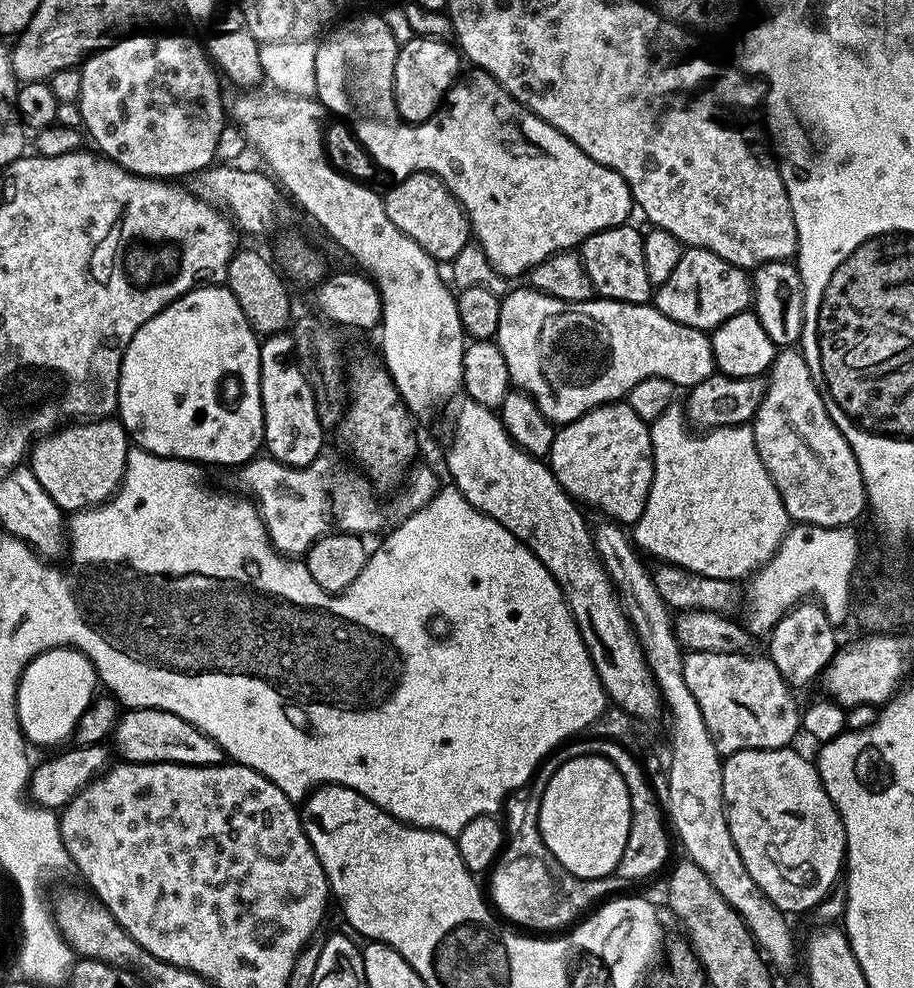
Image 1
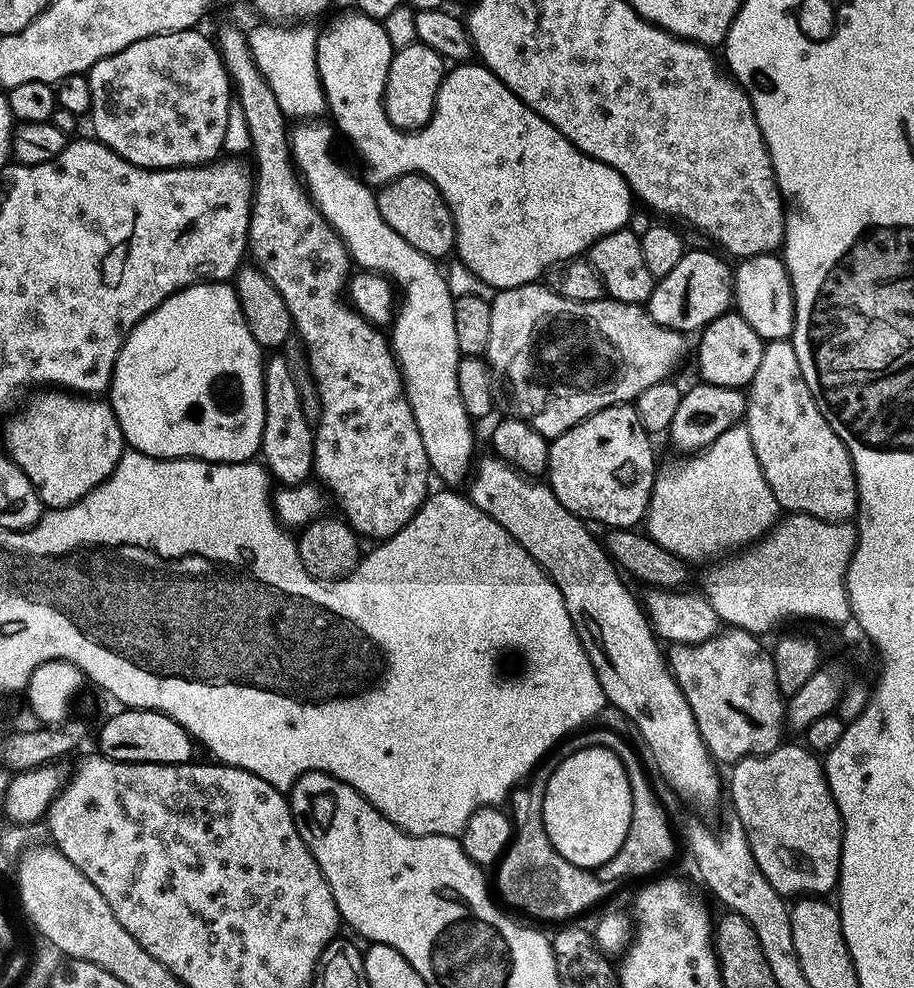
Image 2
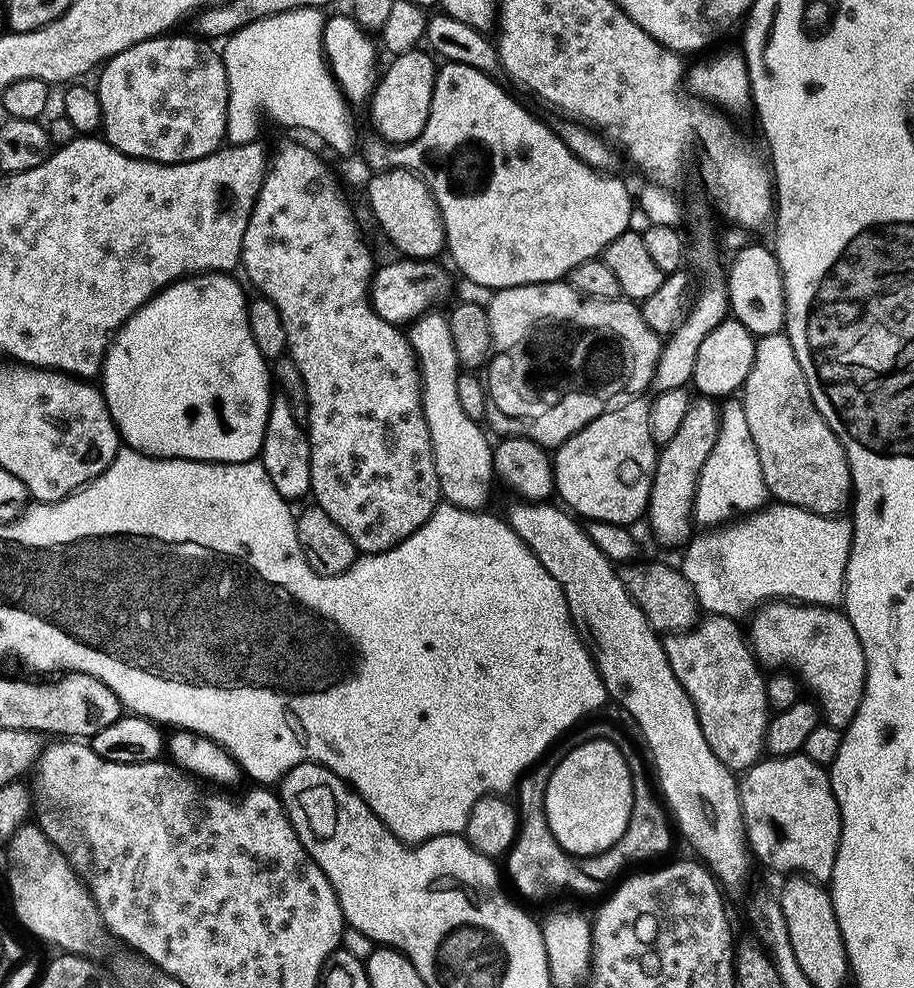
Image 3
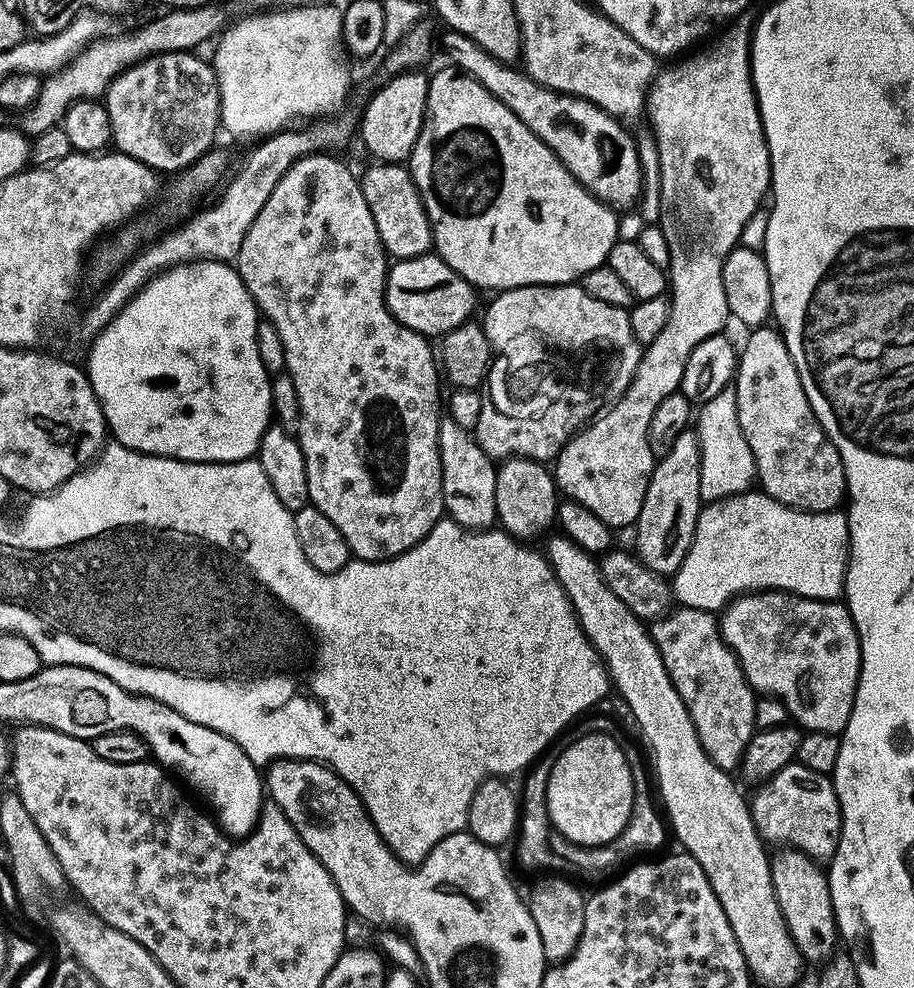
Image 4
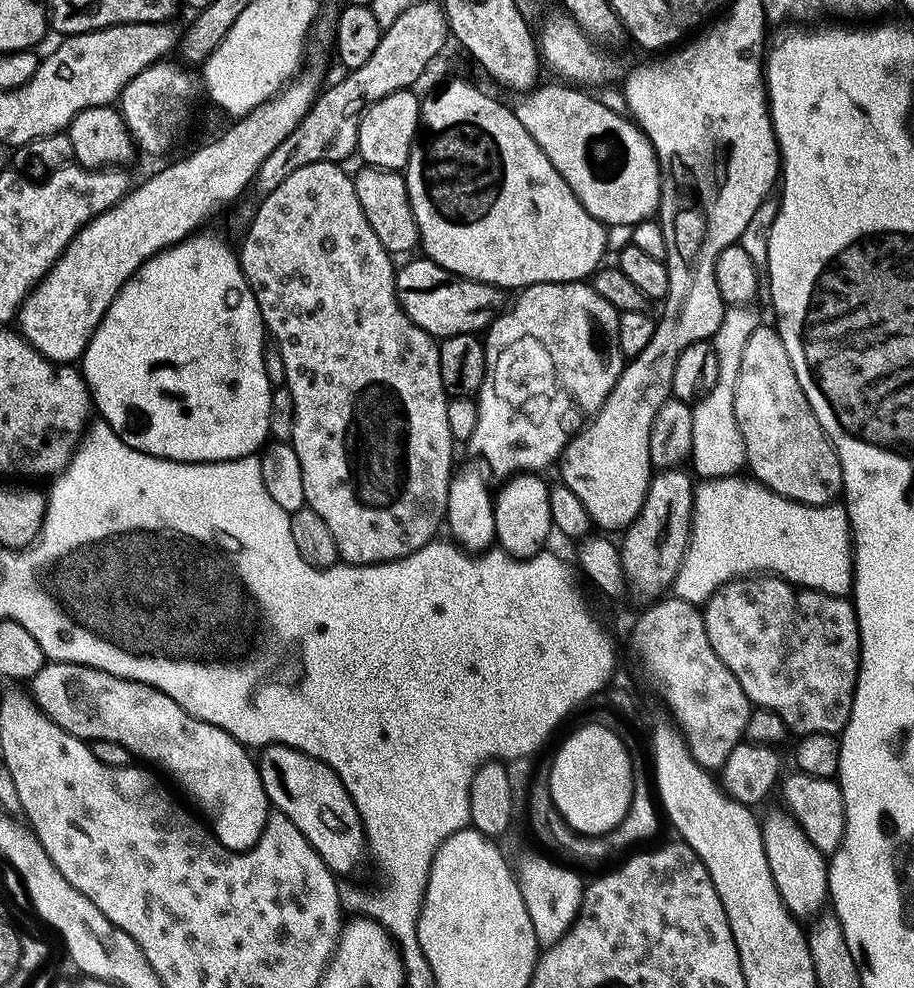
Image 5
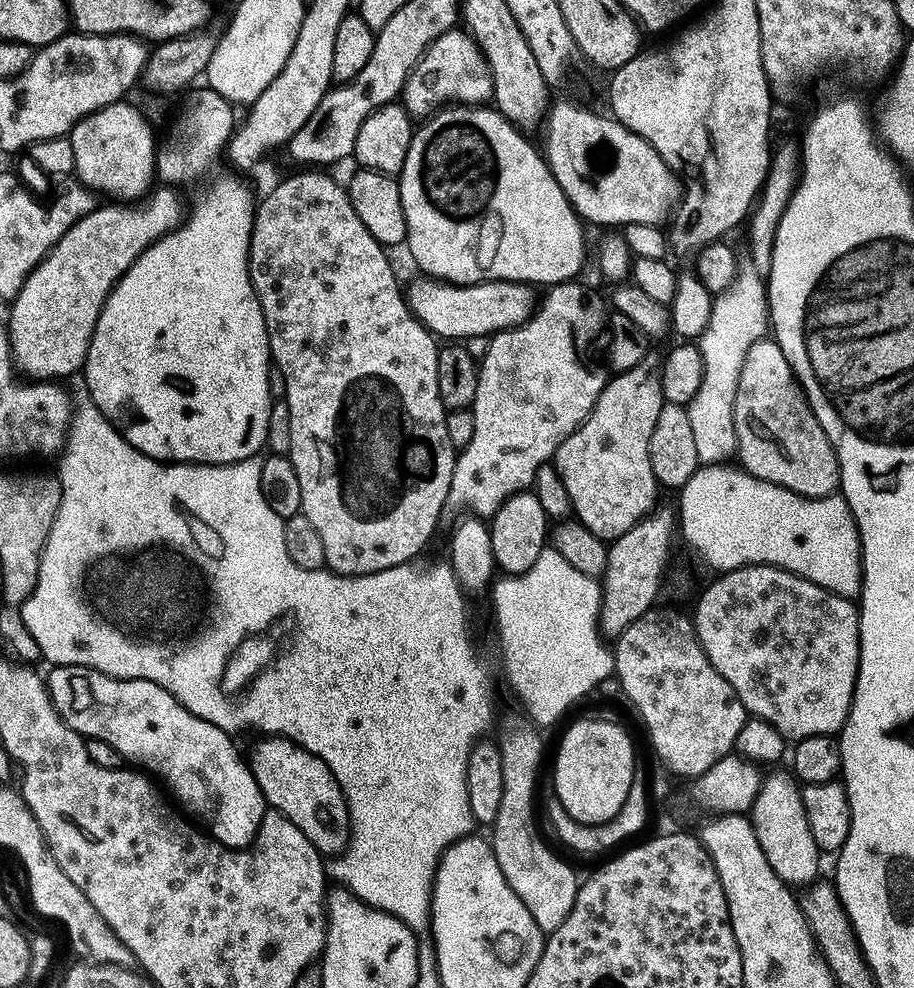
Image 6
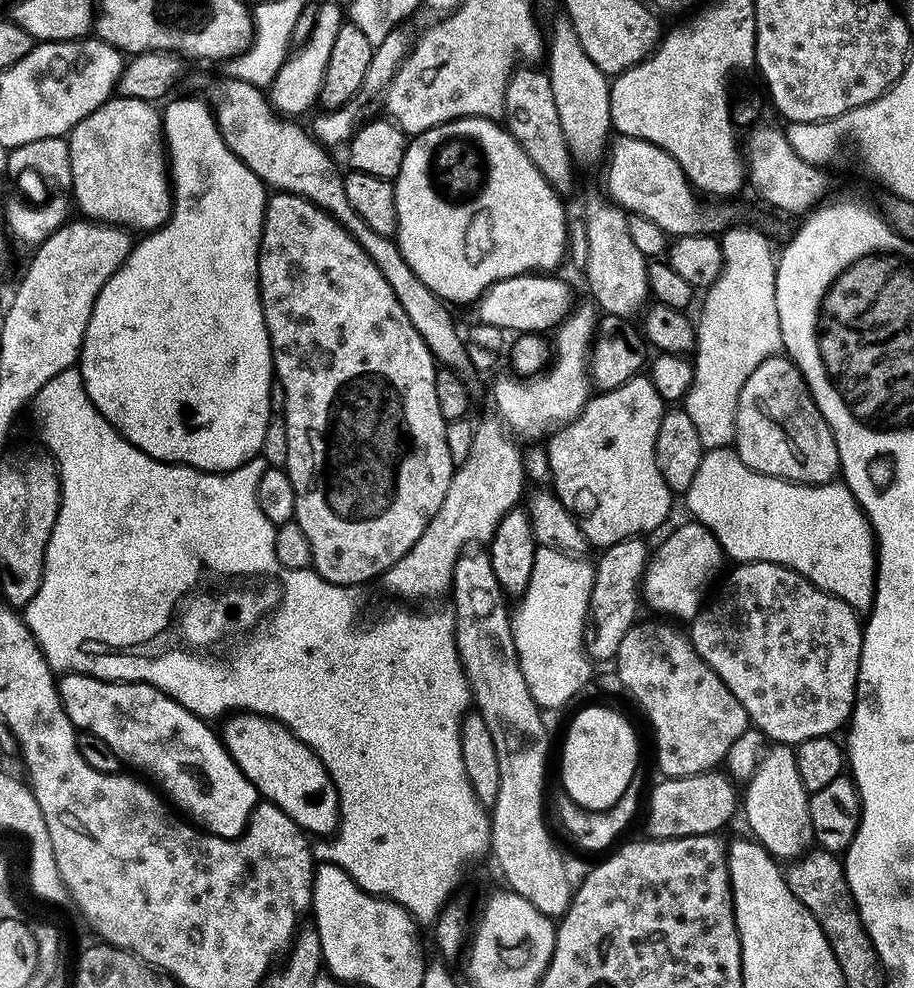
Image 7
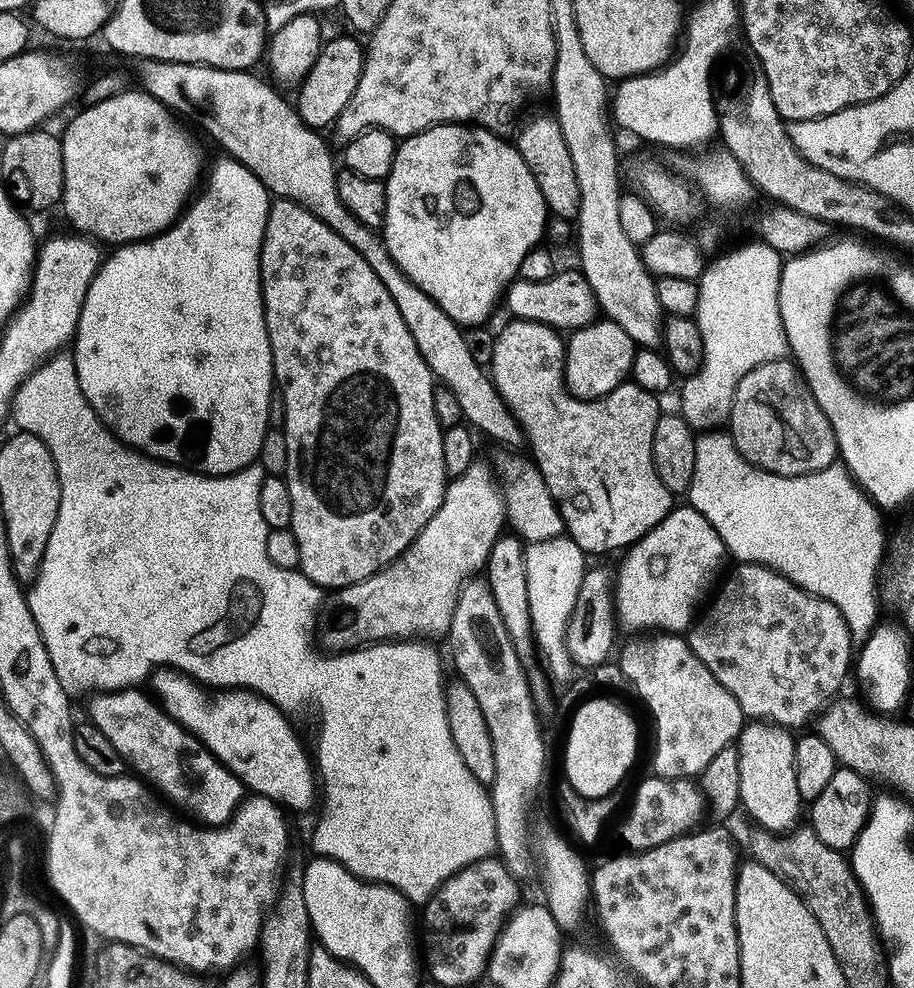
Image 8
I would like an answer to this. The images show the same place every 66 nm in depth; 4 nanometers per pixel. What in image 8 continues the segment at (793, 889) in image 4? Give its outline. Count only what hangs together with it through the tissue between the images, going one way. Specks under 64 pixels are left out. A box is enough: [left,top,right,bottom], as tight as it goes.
[740,722,802,834]

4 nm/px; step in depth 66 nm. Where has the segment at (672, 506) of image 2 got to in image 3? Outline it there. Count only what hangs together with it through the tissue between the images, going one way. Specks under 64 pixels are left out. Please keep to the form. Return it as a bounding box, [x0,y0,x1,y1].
[695,402,770,526]

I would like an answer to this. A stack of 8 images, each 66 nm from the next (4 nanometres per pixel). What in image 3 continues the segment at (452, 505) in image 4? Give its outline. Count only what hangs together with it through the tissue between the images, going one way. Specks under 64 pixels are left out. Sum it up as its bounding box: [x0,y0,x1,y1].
[406,310,494,512]

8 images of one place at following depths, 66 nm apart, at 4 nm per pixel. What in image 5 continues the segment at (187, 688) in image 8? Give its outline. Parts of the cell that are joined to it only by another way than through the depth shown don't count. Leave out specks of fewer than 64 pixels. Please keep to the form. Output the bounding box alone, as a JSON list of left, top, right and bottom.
[258,744,366,874]

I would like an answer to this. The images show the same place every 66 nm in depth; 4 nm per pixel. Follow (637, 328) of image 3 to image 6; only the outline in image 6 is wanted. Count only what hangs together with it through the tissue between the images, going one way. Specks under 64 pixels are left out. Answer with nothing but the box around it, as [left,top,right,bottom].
[446,282,610,518]

